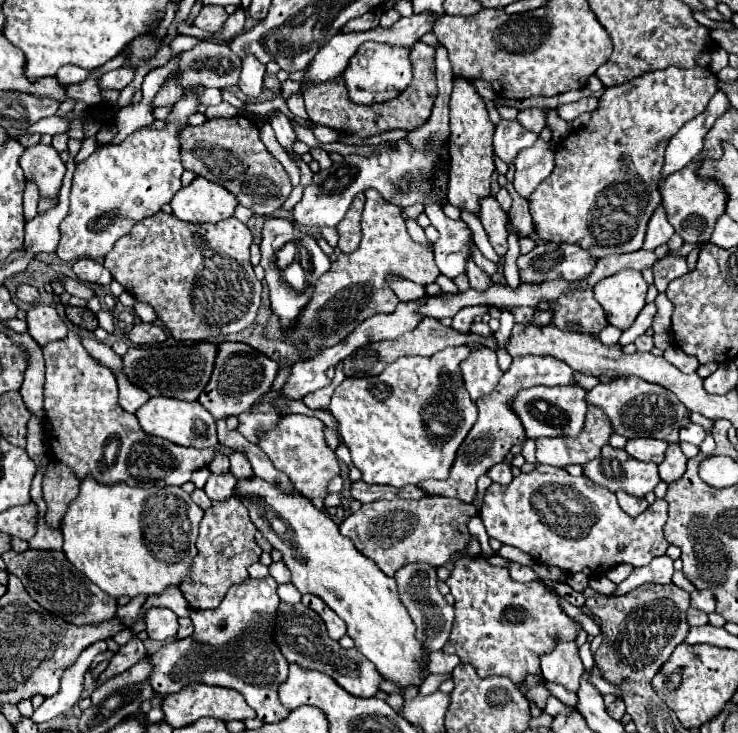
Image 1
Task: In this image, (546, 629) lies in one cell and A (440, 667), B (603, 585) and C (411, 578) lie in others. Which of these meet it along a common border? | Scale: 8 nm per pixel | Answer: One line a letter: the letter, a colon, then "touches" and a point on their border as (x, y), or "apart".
A: touches (452, 653)
B: apart
C: touches (451, 627)

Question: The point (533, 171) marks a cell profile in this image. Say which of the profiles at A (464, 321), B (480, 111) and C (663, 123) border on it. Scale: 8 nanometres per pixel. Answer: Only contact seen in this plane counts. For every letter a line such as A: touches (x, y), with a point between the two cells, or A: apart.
A: apart
B: apart
C: touches (545, 178)

